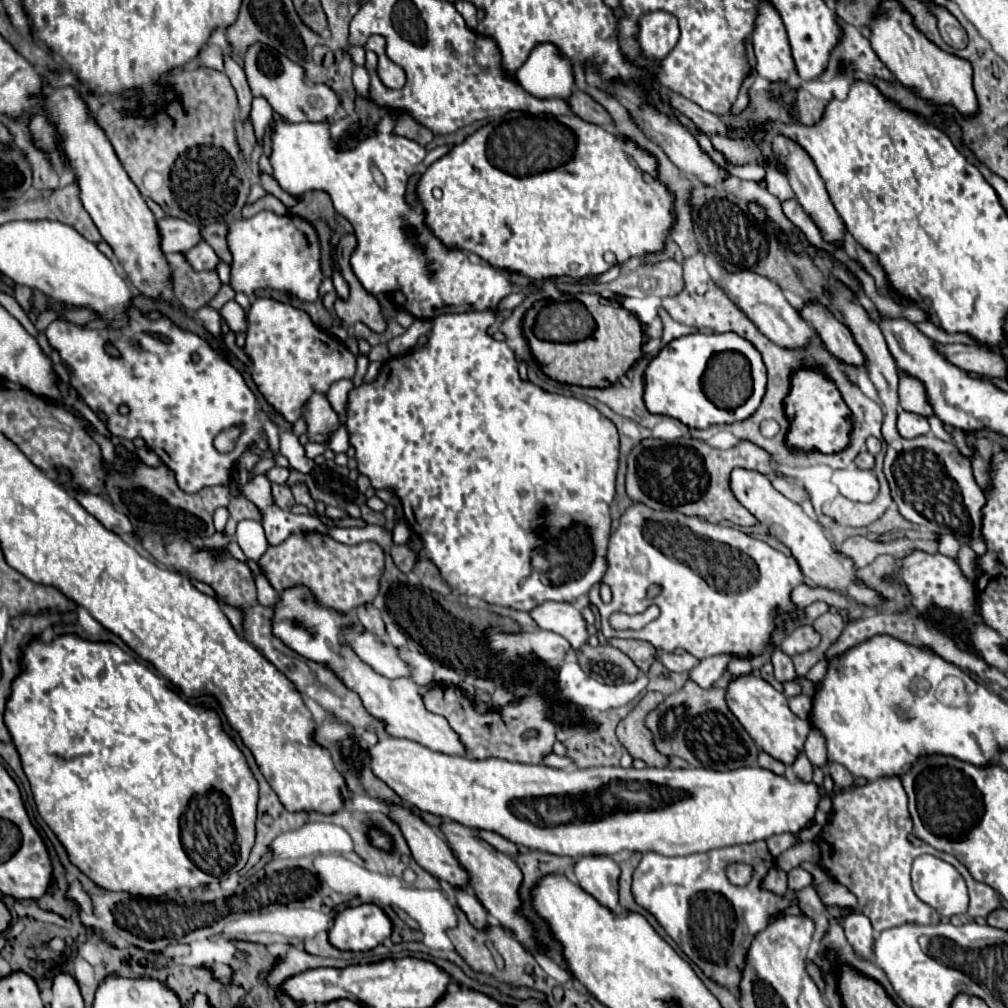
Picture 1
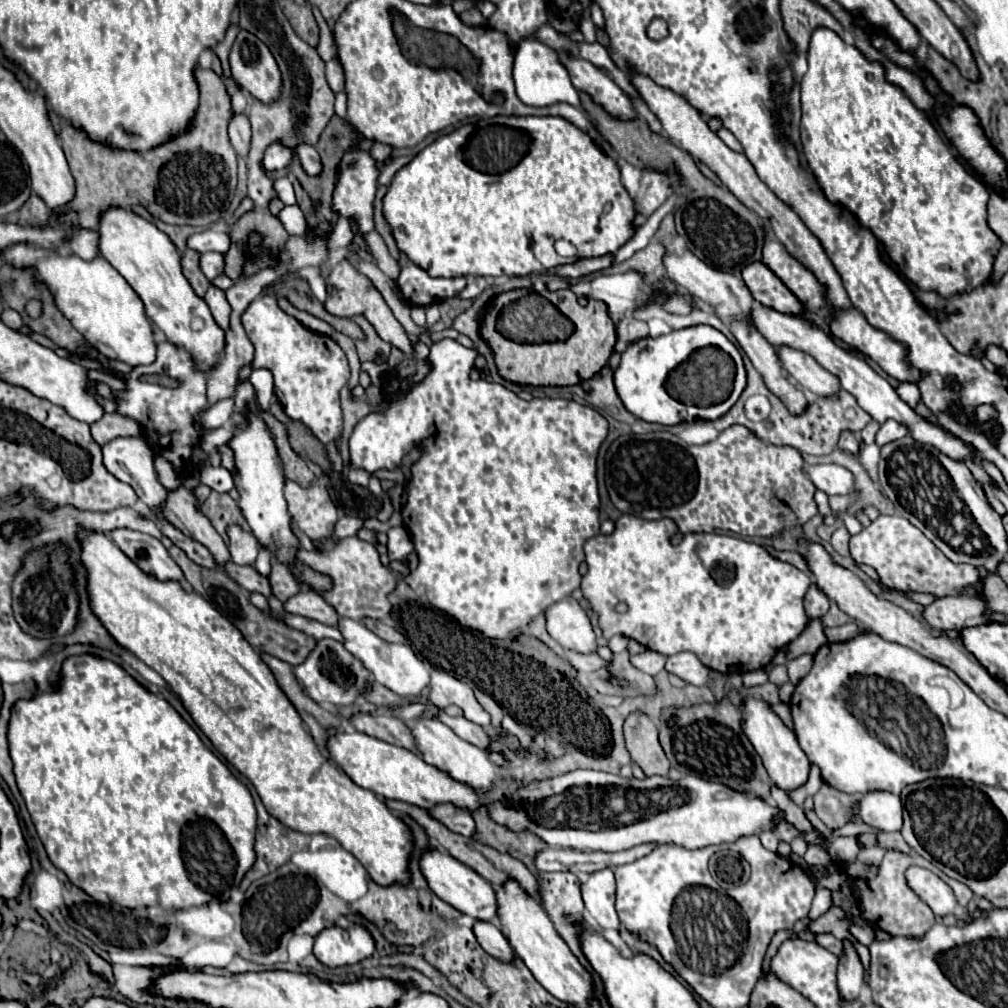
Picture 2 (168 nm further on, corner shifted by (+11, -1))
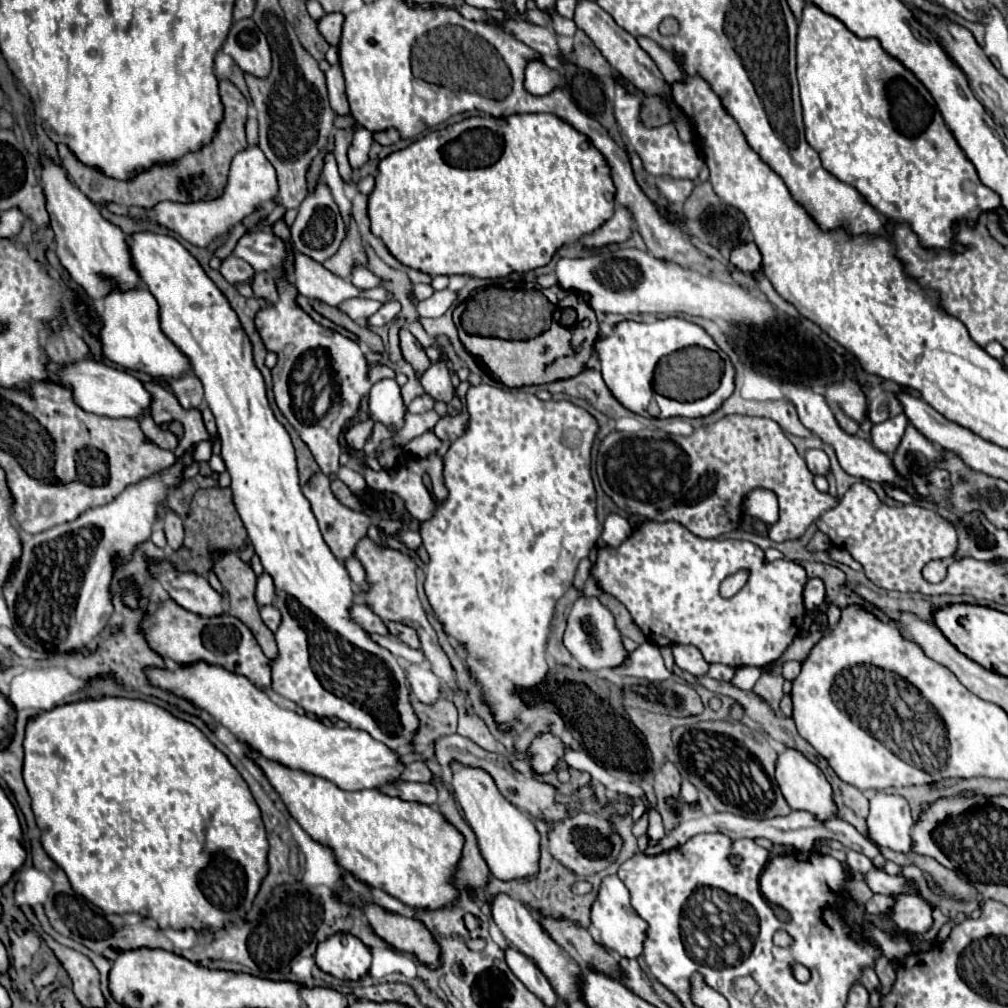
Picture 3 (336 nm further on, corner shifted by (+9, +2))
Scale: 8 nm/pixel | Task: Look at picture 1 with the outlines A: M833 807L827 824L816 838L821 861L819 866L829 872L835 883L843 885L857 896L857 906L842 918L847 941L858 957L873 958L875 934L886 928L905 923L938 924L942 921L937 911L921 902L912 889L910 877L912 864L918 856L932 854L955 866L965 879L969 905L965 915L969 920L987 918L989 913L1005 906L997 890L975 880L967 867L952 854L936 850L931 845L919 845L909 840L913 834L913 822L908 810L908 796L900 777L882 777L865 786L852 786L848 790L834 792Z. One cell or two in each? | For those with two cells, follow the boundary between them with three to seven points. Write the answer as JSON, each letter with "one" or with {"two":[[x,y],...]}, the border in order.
{"A":{"two":[[855,908],[868,918],[875,933]]}}

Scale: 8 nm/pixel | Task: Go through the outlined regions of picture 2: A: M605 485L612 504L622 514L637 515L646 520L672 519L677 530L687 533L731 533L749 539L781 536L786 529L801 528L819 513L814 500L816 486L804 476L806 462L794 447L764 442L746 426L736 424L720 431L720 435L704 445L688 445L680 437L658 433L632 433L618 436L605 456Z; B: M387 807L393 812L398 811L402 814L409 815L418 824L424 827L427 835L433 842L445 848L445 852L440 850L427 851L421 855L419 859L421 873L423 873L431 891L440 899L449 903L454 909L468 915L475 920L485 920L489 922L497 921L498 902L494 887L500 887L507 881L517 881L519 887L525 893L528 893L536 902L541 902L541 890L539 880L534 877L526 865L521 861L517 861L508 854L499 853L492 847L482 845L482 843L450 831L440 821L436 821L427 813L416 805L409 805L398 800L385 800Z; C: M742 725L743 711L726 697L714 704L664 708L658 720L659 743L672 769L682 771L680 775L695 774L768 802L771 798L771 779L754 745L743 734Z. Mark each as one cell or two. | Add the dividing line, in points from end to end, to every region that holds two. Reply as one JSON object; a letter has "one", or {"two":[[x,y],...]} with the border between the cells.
{"A":"one","B":{"two":[[445,851],[473,868],[493,887]]},"C":"one"}

